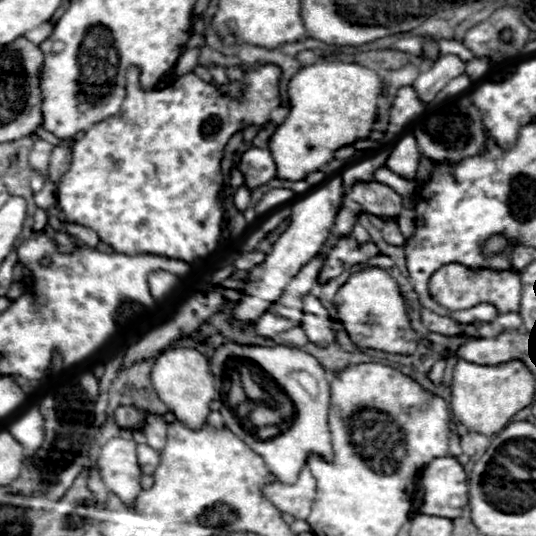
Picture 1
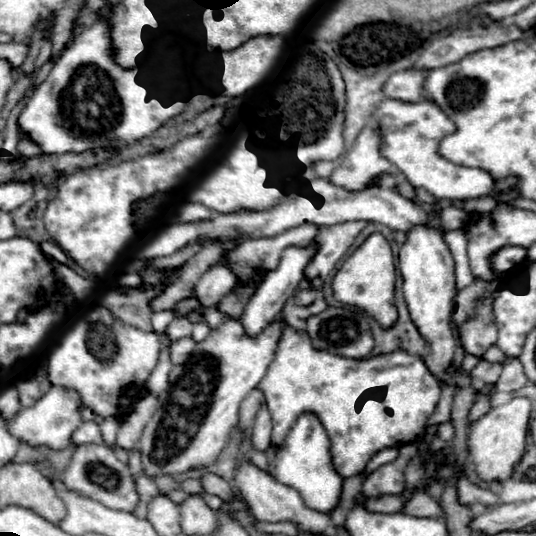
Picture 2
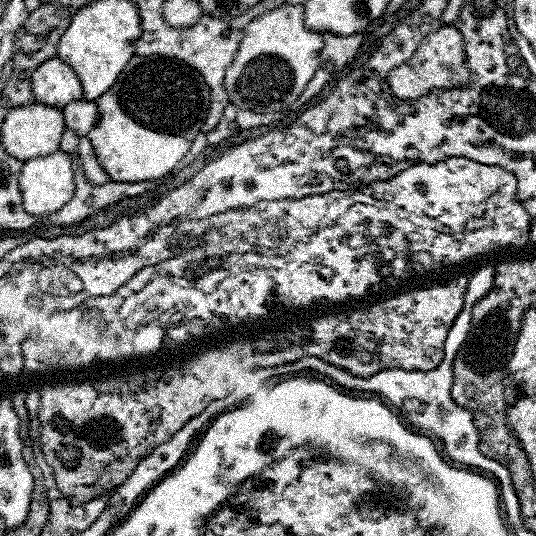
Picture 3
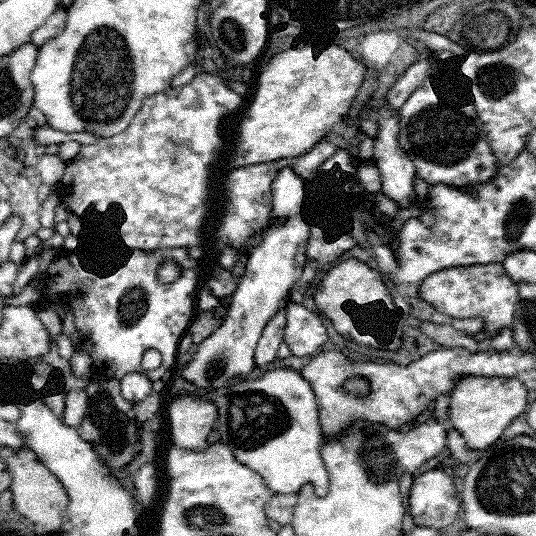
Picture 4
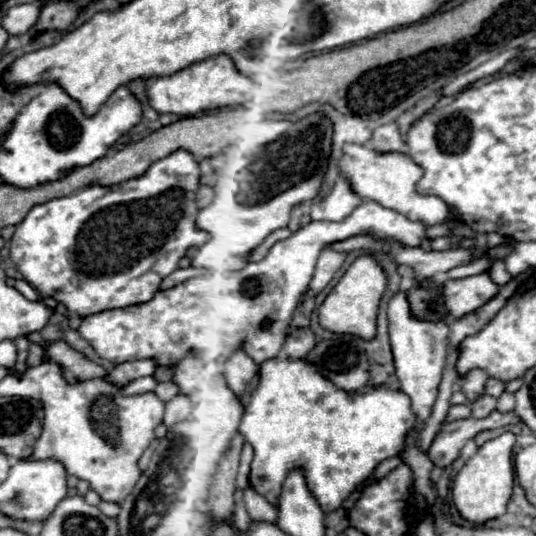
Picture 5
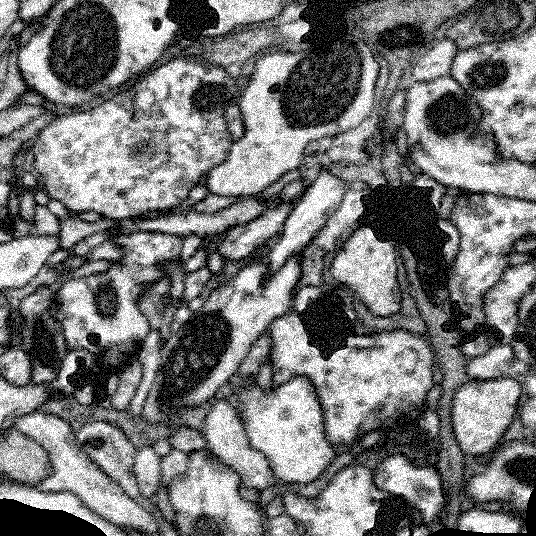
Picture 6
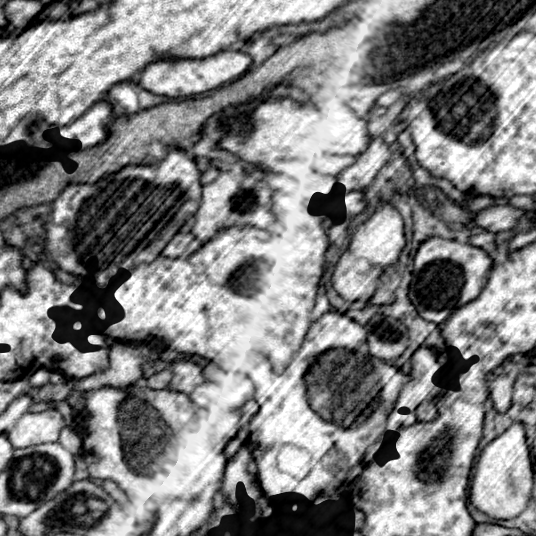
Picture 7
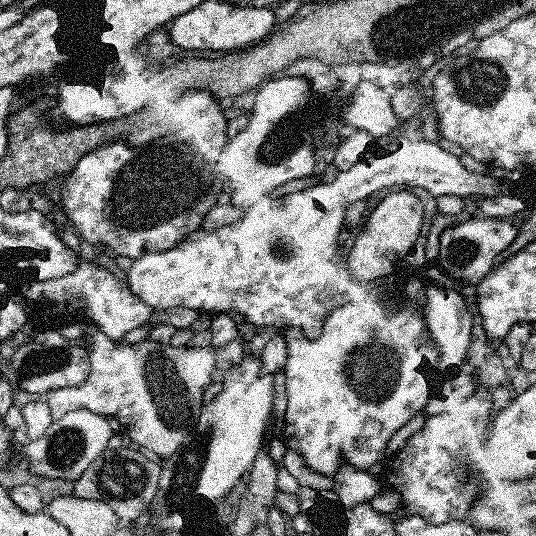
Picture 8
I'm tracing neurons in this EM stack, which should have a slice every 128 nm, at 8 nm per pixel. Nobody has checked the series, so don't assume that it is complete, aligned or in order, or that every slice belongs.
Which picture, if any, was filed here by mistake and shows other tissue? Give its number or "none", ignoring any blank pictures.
3

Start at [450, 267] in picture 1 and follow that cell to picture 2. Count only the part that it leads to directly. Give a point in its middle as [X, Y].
[517, 311]

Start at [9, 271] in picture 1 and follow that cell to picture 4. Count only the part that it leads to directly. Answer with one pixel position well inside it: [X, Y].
[5, 277]

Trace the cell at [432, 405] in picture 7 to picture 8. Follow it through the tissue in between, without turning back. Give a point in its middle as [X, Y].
[463, 388]

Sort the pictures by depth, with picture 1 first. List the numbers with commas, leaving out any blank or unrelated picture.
1, 4, 6, 2, 5, 8, 7

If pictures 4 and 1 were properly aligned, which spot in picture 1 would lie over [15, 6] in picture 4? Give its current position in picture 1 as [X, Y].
[9, 13]

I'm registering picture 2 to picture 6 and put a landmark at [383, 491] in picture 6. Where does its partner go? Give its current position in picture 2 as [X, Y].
[399, 510]

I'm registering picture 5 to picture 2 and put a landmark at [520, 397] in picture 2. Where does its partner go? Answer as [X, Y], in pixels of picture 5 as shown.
[507, 427]

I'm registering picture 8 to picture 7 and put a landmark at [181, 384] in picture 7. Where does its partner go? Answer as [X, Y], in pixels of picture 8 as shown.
[210, 356]

